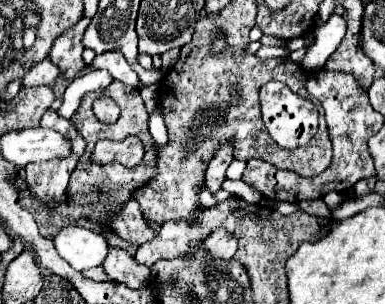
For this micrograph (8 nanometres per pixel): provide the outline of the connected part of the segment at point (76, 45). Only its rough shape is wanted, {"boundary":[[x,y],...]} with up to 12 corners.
{"boundary":[[91,18],[65,30],[49,56],[65,78],[85,68],[81,38]]}

